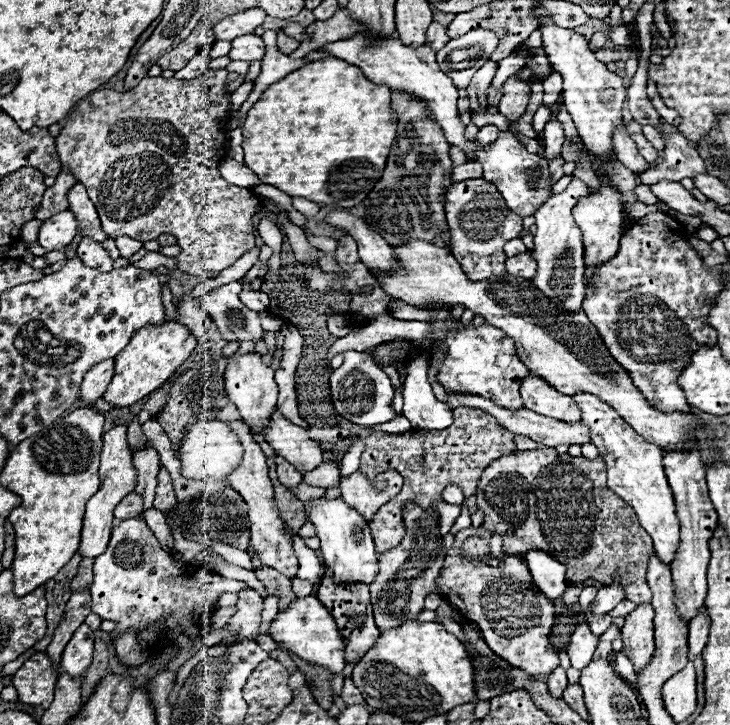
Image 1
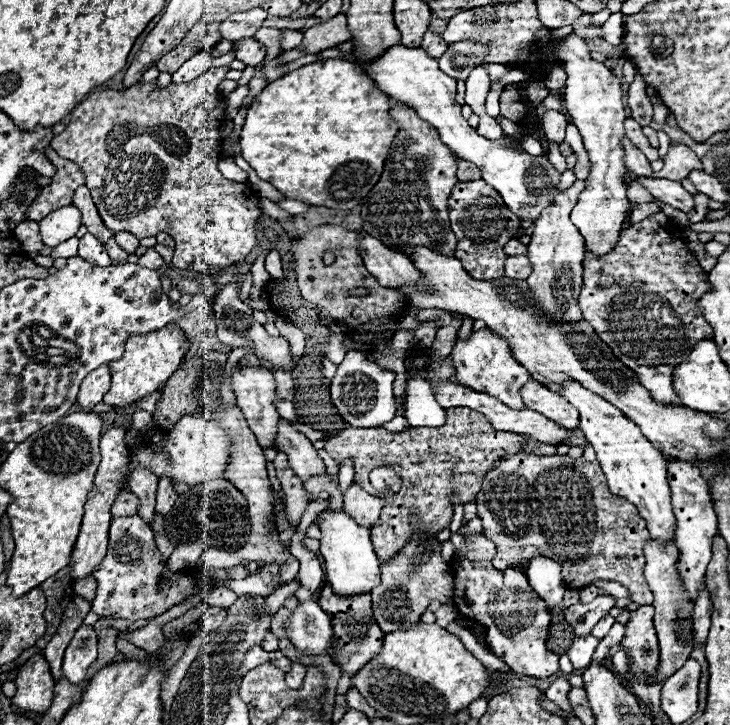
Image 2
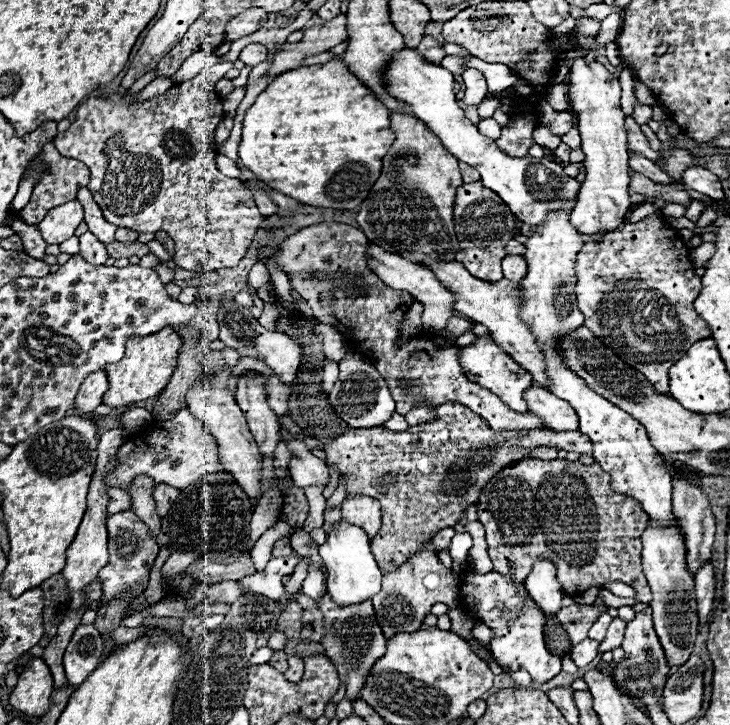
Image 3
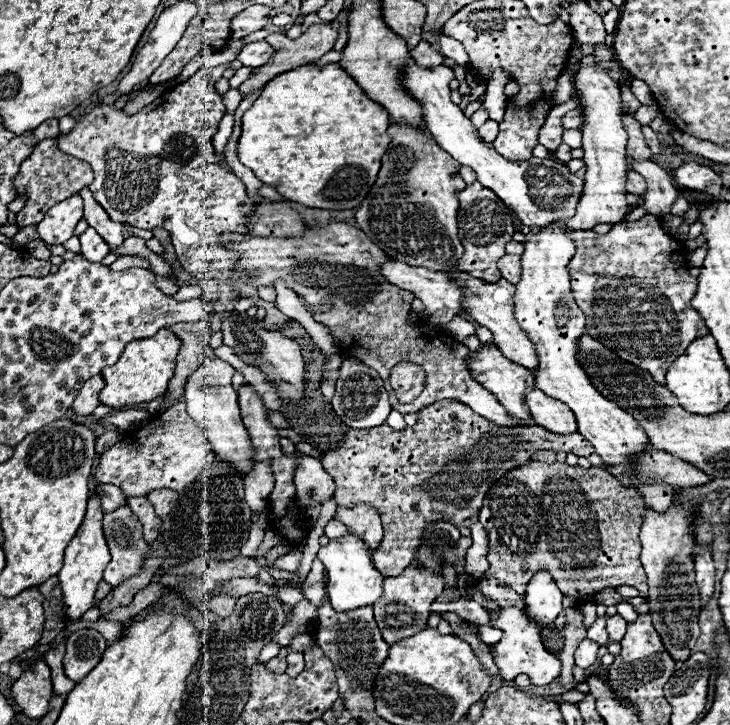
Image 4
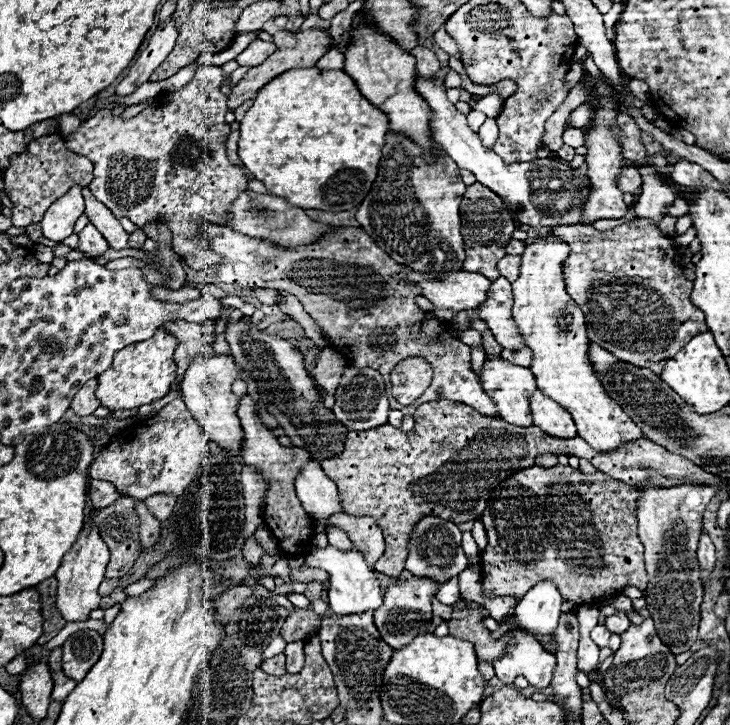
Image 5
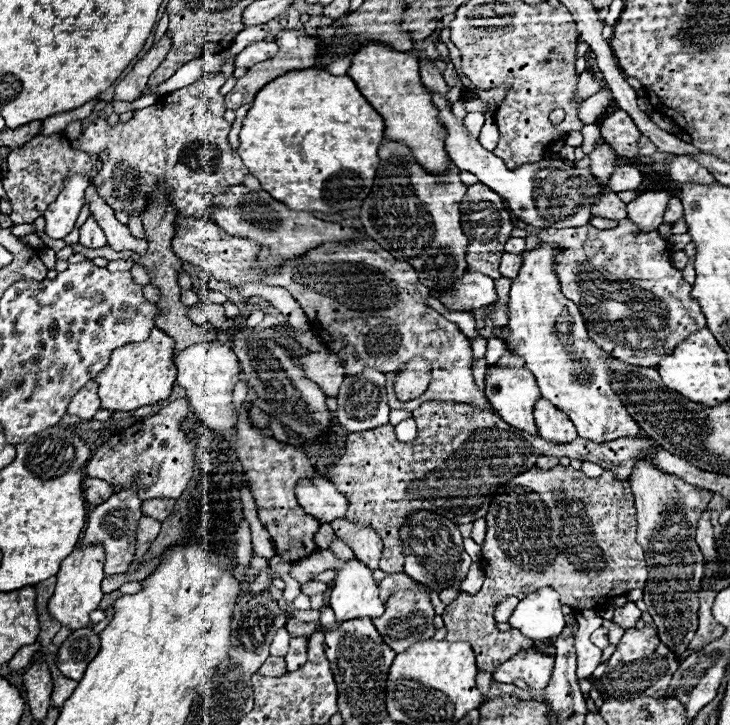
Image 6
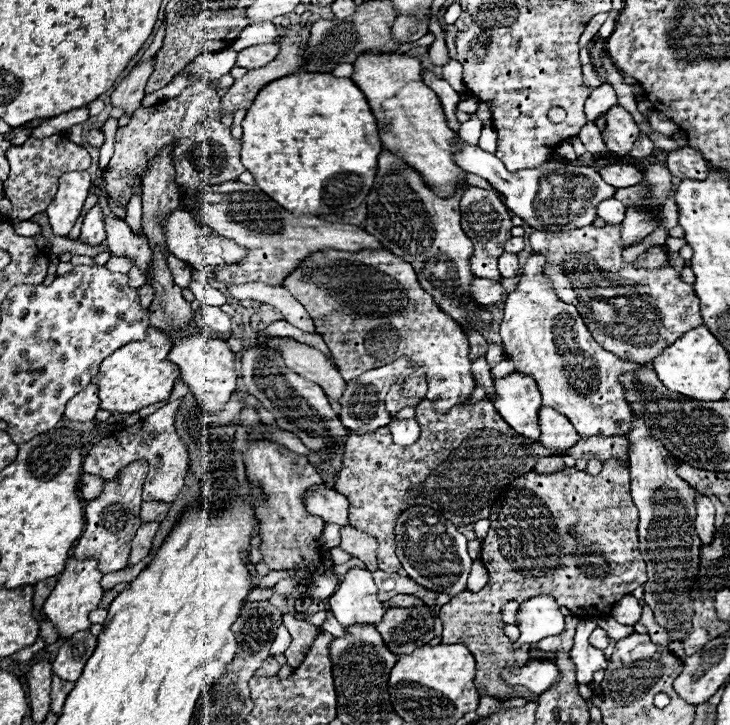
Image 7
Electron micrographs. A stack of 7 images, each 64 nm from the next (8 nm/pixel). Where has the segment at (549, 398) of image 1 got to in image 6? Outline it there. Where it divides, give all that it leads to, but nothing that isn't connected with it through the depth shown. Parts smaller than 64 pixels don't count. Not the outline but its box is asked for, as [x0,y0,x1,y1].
[534,396,578,442]

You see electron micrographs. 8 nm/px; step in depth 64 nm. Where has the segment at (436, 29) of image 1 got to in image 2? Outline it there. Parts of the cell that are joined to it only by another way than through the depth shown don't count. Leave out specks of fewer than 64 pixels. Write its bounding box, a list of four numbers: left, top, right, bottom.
[422,30,448,58]

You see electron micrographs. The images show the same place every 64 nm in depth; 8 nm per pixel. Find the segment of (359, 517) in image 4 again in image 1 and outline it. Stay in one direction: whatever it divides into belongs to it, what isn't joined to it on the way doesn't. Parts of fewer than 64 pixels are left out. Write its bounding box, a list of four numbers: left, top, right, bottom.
[340,470,401,520]

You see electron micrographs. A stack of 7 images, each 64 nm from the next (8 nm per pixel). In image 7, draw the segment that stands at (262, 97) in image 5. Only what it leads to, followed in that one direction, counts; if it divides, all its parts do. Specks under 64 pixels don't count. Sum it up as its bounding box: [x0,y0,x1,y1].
[242,72,382,214]

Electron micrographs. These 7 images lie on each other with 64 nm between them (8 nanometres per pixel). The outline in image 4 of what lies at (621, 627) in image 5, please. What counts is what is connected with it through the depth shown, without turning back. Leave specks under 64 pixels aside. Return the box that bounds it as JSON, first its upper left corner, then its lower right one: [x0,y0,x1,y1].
[608,616,628,642]

